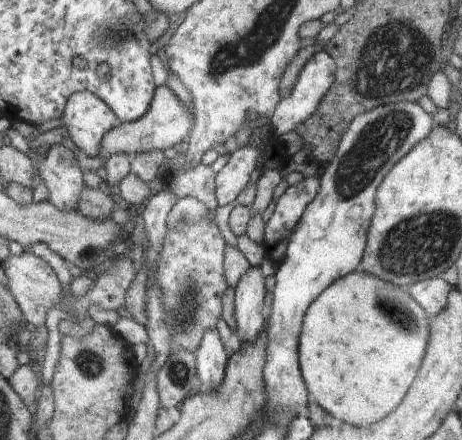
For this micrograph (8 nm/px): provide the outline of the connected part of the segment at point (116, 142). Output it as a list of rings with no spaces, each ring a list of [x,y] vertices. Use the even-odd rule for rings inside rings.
[[[165,83],[155,89],[150,107],[140,119],[133,122],[121,122],[118,127],[110,129],[102,137],[98,157],[108,159],[114,154],[135,155],[152,150],[173,153],[179,149],[182,139],[186,139],[186,135],[193,128],[193,123],[194,116],[192,113],[186,109],[186,105],[172,93],[172,89]]]

